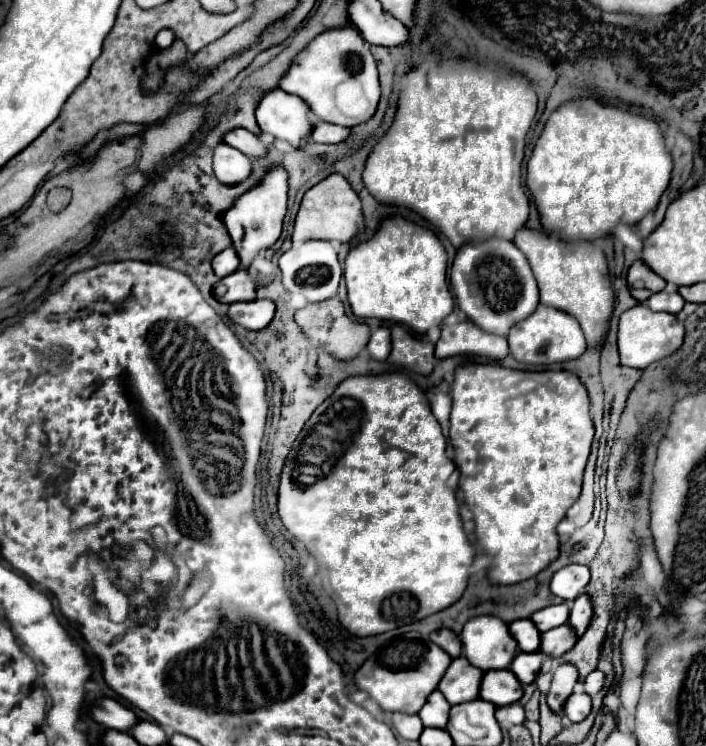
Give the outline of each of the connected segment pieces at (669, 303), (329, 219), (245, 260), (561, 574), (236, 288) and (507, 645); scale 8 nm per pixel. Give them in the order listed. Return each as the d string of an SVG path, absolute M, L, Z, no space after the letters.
M666 288L662 292L656 292L646 302L654 312L672 312L678 314L684 306L684 298L674 288Z
M330 174L304 194L296 216L292 240L298 242L308 238L328 238L328 240L348 242L362 230L364 230L364 218L362 218L358 194L350 188L350 184L342 174Z
M274 164L268 170L268 174L264 174L262 180L256 186L252 186L248 192L244 192L234 202L234 206L226 212L224 224L230 232L232 246L242 260L242 268L248 268L252 258L260 250L270 248L278 240L282 232L282 220L286 214L286 206L288 206L288 172L284 170L282 164Z
M568 564L564 568L560 568L554 576L552 576L552 582L550 582L550 590L572 602L576 596L580 596L584 592L584 586L588 584L590 580L590 570L588 566L582 566L582 564Z
M236 270L234 274L218 280L214 284L214 298L224 304L246 302L256 298L256 282L248 270Z
M474 616L464 624L464 630L460 634L464 656L472 662L472 666L480 668L482 672L488 670L504 670L512 664L512 658L520 652L516 646L516 640L508 634L508 626L496 618L496 616Z

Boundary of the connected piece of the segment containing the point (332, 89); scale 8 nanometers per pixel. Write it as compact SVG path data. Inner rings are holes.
M352 26L330 28L318 34L292 58L288 72L280 78L280 88L302 98L318 120L346 128L364 124L376 112L380 100L378 70L370 54L370 44L366 44Z

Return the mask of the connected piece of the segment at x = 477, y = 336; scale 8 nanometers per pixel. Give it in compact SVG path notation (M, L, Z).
M462 320L454 326L442 326L440 340L436 342L436 358L448 358L456 354L504 358L508 354L508 342L504 336L488 334L474 322Z

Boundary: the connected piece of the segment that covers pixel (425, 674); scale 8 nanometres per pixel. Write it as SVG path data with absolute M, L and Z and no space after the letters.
M402 638L392 640L378 648L356 672L356 684L360 690L368 692L372 700L380 704L386 712L406 712L406 714L418 714L424 706L428 694L436 690L440 678L444 676L444 670L450 666L452 658L440 646L436 646L430 640L414 640L414 638Z

